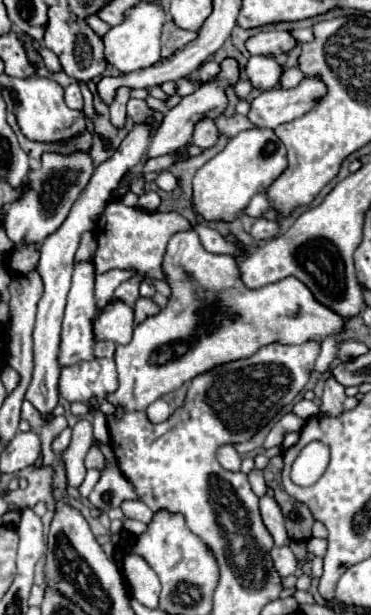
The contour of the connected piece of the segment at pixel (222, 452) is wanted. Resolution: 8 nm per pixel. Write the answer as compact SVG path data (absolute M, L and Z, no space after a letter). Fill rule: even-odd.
M234 446L218 448L218 462L222 464L222 468L226 468L230 472L240 470L240 454L234 450Z

